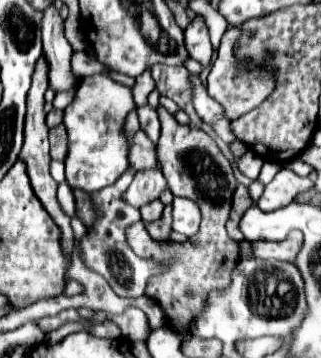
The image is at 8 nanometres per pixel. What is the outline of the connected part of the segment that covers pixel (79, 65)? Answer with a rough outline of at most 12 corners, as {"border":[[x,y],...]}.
{"border":[[74,52],[72,70],[78,78],[108,74],[110,68],[86,52]]}

